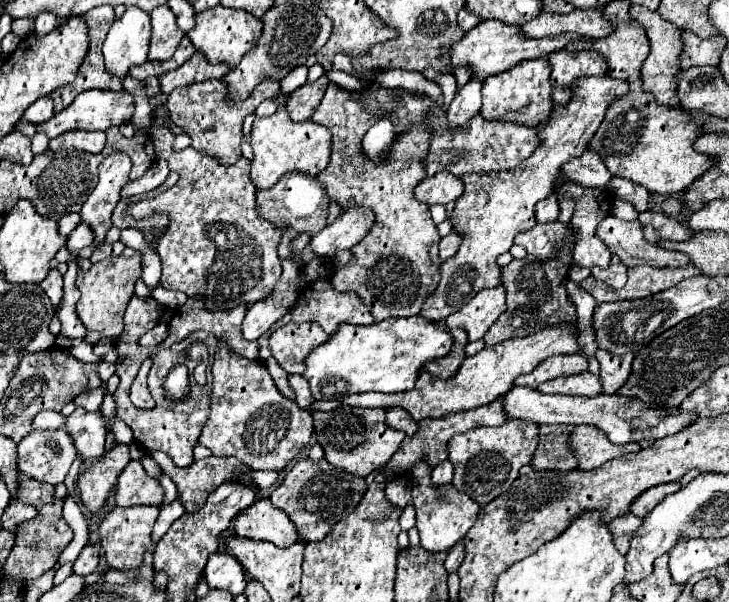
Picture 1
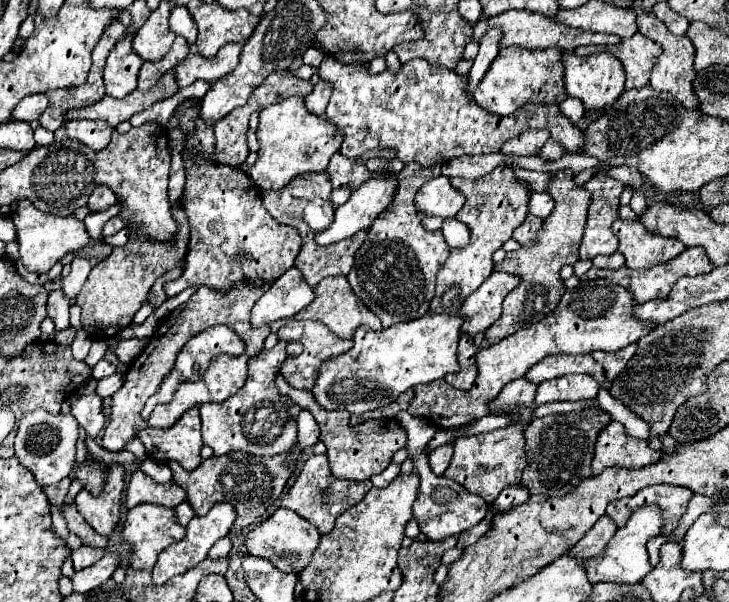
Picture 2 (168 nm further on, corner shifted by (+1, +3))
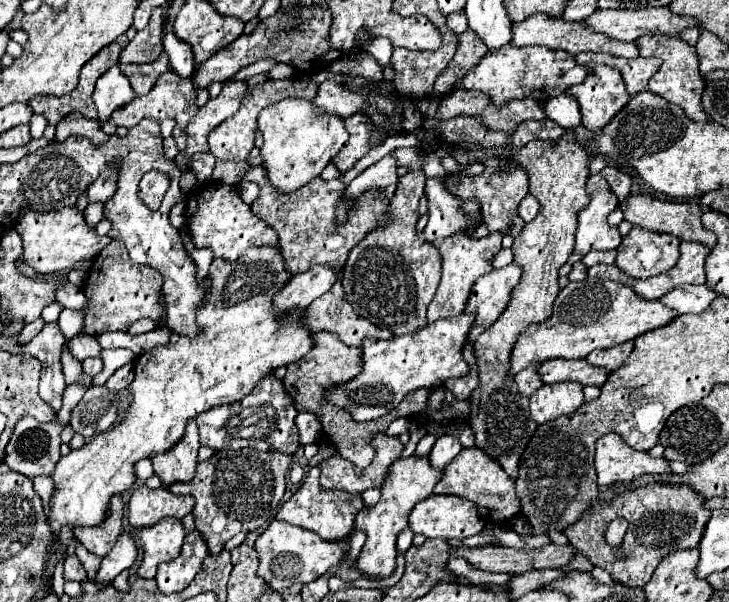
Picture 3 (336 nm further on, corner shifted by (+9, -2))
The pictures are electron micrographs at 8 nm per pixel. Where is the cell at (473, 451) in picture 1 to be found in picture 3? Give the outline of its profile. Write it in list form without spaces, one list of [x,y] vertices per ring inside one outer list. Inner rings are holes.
[[[462,449],[450,465],[444,467],[442,479],[436,483],[434,493],[440,495],[458,495],[472,501],[478,507],[480,517],[488,519],[494,511],[498,511],[498,523],[506,523],[520,511],[520,501],[514,491],[514,481],[504,473],[504,469],[492,461],[482,449]]]

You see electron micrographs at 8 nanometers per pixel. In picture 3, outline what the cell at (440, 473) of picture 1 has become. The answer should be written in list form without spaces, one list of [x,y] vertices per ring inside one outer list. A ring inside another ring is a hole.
[[[442,435],[436,439],[432,451],[430,451],[430,461],[436,469],[444,469],[458,453],[460,453],[462,445],[456,437],[452,435]]]

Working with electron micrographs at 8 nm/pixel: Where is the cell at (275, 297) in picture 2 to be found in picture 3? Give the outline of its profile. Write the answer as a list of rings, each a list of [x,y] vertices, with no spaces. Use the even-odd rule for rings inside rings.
[[[316,265],[310,267],[304,273],[294,275],[286,287],[274,297],[276,309],[288,311],[288,309],[304,309],[310,305],[316,297],[324,295],[338,279],[338,273],[330,265]]]

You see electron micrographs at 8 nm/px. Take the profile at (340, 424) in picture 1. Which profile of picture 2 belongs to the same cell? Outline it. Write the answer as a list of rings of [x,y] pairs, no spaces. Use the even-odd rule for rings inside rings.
[[[282,372],[276,374],[278,390],[286,394],[292,402],[296,402],[300,408],[306,408],[312,412],[320,426],[320,440],[326,444],[328,460],[332,474],[336,478],[346,478],[346,480],[368,480],[374,474],[380,474],[392,460],[394,452],[406,446],[406,432],[402,426],[398,426],[396,420],[364,420],[358,426],[350,426],[350,412],[348,410],[322,410],[318,402],[314,402],[312,392],[308,390],[298,390],[290,386],[284,378]]]

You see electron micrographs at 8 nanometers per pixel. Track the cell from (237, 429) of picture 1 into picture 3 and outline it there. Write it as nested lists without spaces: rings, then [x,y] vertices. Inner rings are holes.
[[[272,373],[266,375],[254,391],[238,403],[212,407],[196,417],[200,429],[200,445],[220,449],[258,449],[258,451],[282,451],[294,455],[298,449],[298,429],[294,423],[296,407],[290,395],[286,395],[282,381],[278,381]]]

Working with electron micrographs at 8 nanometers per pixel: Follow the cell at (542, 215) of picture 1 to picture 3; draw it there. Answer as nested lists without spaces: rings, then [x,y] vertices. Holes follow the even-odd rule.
[[[526,195],[526,197],[520,201],[520,205],[518,205],[518,215],[528,223],[528,221],[532,221],[532,219],[536,217],[538,209],[540,209],[538,201],[536,201],[532,195]]]

